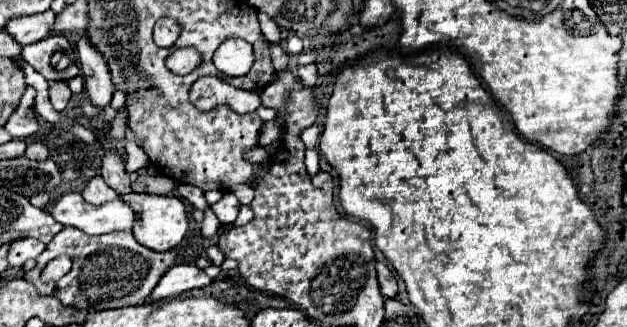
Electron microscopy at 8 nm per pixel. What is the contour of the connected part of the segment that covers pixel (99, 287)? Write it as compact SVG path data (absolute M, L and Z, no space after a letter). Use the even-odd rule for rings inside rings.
M64 227L54 239L46 245L46 249L36 259L36 267L24 273L28 283L34 283L40 295L52 295L60 299L64 305L102 311L102 309L116 309L126 305L142 305L152 289L158 285L160 277L176 263L178 249L170 251L152 251L140 245L130 231L116 231L108 235L86 235L76 227ZM60 255L68 255L72 259L72 269L60 281L42 283L40 271L44 265ZM86 277L86 279L84 279Z

